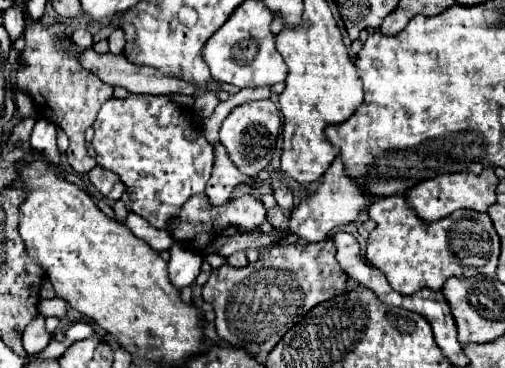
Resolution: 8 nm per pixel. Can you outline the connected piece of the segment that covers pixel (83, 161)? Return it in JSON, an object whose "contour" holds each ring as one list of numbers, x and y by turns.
{"contour":[[26,18,26,28,24,28,25,48,21,53,24,64,20,64,16,71,16,84,24,90,36,108,36,114,42,116,44,120,60,126,68,140,70,146,66,150,68,164,78,172,86,174,96,166,96,160,86,152,86,140,84,132,90,128,90,124,96,120,96,114,100,106,112,98,112,86,104,84,98,76,92,76,88,72,78,56,74,56,74,48,58,48,56,46,56,36,66,36,72,38,72,28,66,26,46,26,40,22,32,22]]}

